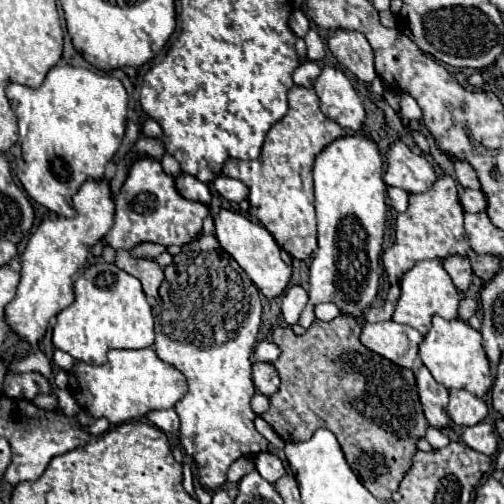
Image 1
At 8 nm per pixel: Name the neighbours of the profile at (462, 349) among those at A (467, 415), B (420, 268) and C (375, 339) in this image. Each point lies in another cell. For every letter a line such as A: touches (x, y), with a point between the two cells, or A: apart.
A: touches (466, 390)
B: touches (439, 316)
C: touches (418, 349)

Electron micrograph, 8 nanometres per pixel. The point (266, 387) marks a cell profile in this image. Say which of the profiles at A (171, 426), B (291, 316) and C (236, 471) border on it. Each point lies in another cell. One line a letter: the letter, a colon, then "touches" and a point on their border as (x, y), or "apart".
A: apart
B: apart
C: apart

